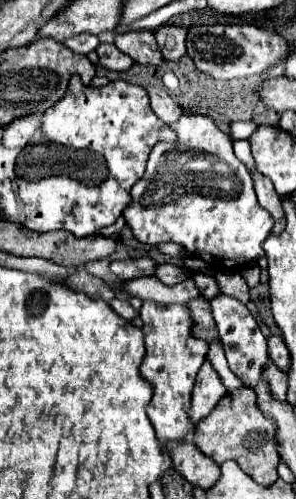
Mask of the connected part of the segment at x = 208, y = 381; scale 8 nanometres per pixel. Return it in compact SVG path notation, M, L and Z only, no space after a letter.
M205 361L197 373L197 381L191 393L191 409L187 411L189 421L197 425L201 419L205 419L225 393L227 389L223 387L219 375L213 371L209 361Z

